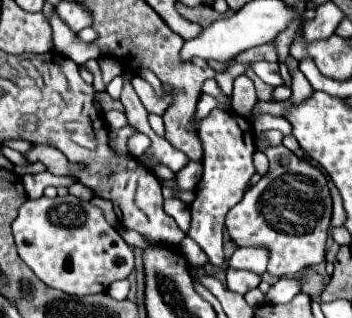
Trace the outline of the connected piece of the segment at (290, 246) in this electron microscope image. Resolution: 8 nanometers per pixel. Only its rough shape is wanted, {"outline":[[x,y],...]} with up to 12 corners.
{"outline":[[287,147],[227,213],[267,273],[325,261],[333,199]]}

